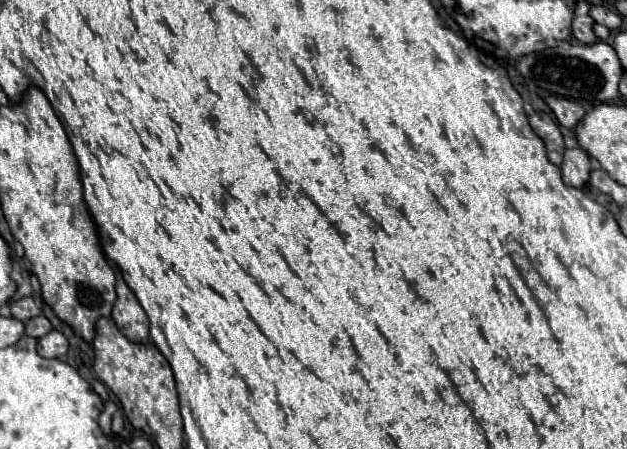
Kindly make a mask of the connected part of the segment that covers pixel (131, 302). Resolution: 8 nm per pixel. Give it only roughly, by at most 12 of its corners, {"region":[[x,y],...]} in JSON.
{"region":[[117,272],[111,318],[137,342],[149,340],[149,320]]}

